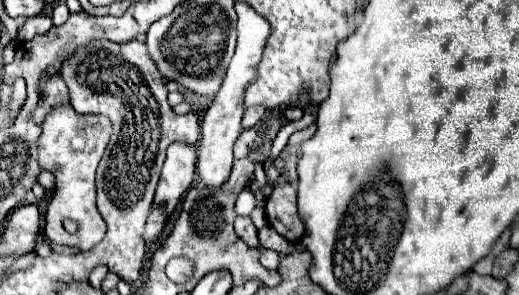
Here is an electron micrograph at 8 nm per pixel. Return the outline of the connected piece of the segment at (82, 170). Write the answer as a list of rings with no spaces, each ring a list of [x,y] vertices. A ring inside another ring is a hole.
[[[63,104],[49,112],[41,128],[43,134],[37,142],[37,160],[43,170],[49,170],[55,176],[55,194],[45,216],[45,236],[55,244],[91,250],[103,240],[107,230],[95,206],[95,170],[113,132],[111,120],[107,116],[83,116],[77,114],[71,104]],[[65,218],[71,218],[79,224],[75,234],[69,234],[63,228]]]

